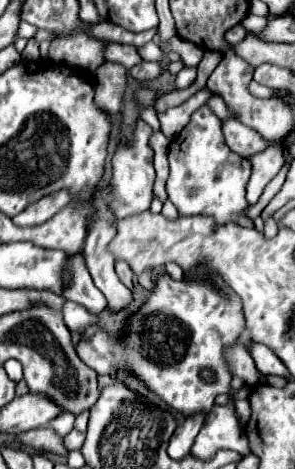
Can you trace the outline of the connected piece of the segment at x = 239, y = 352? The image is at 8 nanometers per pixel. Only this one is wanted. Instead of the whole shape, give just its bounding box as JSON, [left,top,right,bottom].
[227,345,265,387]

